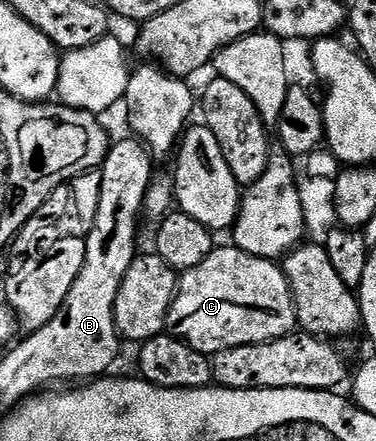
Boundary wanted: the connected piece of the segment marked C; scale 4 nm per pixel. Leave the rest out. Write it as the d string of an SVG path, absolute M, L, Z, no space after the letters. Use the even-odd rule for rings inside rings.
M234 245L216 246L197 269L182 272L177 283L175 300L167 314L166 330L174 339L187 343L208 357L221 353L221 349L233 349L258 343L272 343L296 330L295 306L289 289L289 281L283 276L283 268L276 260L253 257Z

